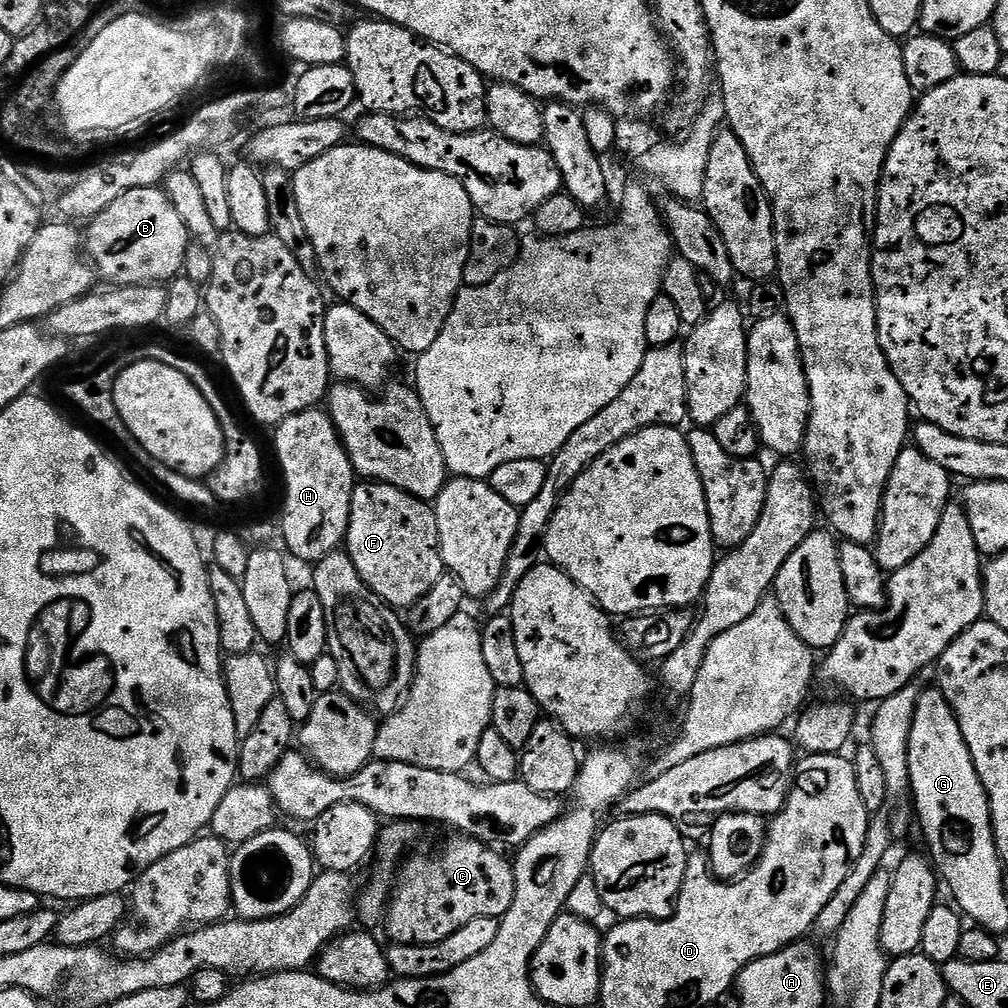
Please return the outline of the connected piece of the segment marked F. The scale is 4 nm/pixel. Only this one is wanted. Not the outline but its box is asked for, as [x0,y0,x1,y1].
[346,482,446,610]

